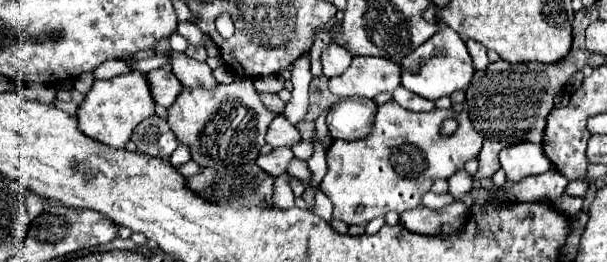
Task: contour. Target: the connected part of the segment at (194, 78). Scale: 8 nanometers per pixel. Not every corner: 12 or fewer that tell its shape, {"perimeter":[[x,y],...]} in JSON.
{"perimeter":[[175,50],[165,54],[187,88],[215,88],[211,68]]}

